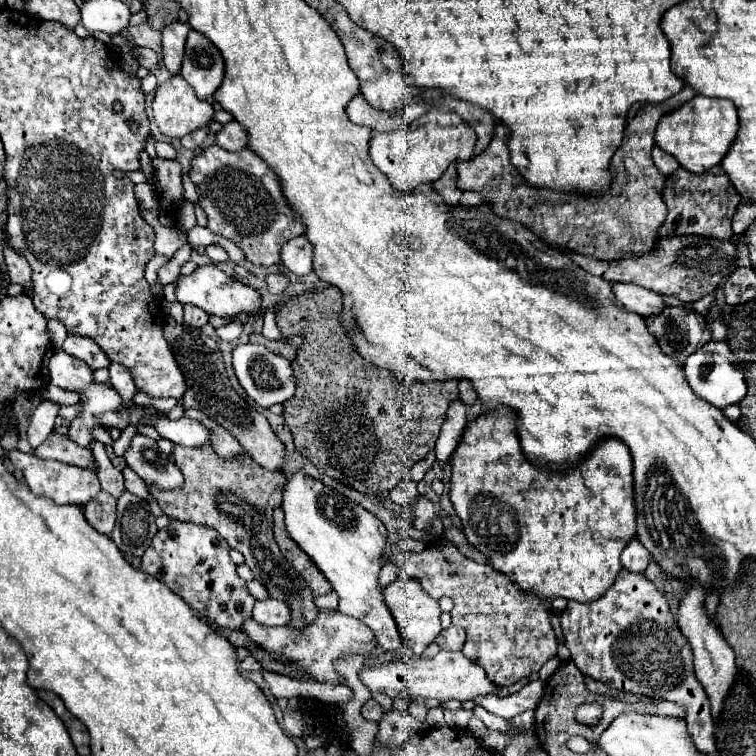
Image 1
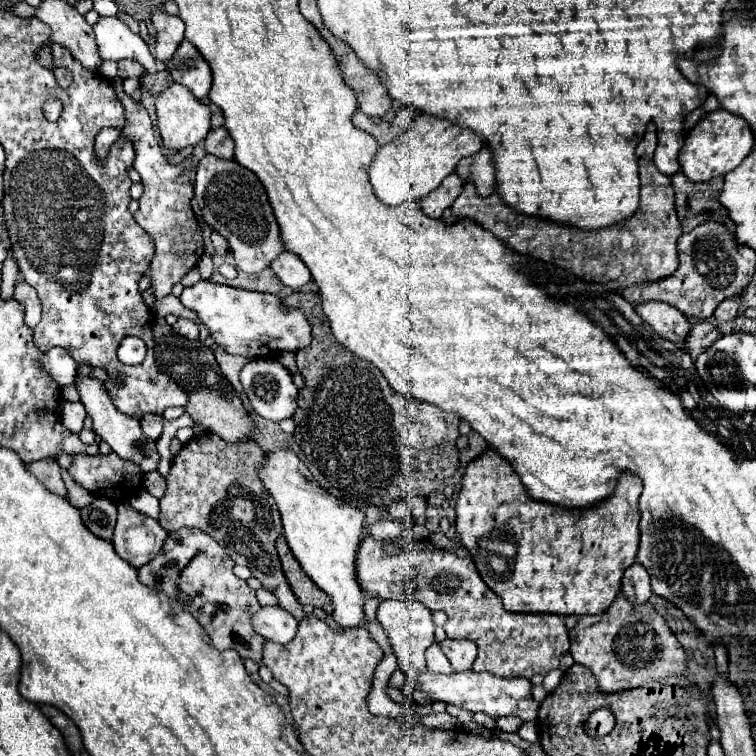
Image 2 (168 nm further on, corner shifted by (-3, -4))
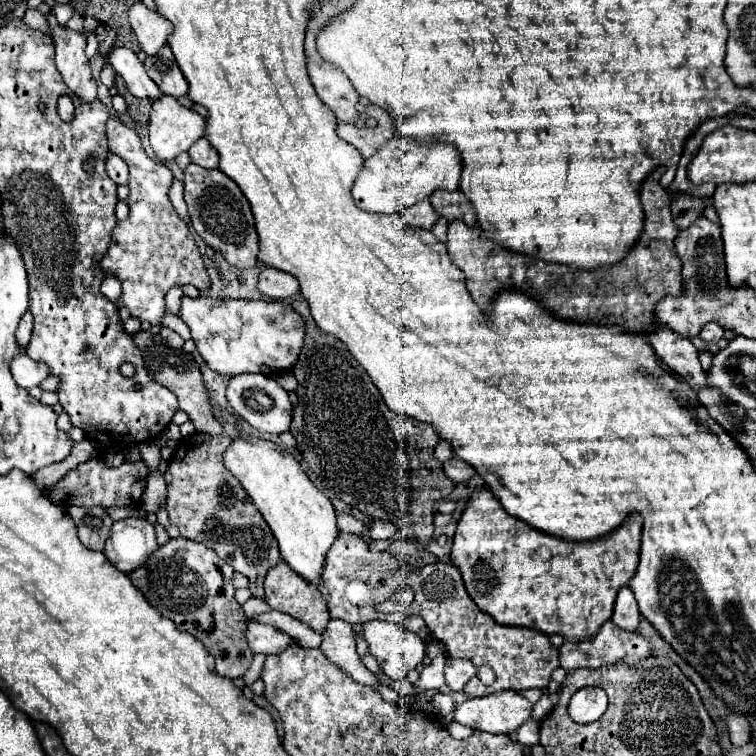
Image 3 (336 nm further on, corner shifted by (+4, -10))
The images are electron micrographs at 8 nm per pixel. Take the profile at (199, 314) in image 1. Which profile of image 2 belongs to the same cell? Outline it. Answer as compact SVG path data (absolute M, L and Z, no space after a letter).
M178 318L176 324L174 324L174 330L180 336L188 338L188 340L198 340L198 324L192 322L192 320L188 320L188 318Z

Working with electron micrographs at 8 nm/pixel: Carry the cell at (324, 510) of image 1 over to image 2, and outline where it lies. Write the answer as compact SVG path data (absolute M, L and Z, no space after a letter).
M274 450L266 456L266 466L260 472L260 480L278 504L284 538L304 568L304 572L322 588L334 604L334 620L340 626L364 626L364 602L366 592L362 592L356 580L356 548L366 536L366 516L362 510L338 500L330 492L322 490L310 476L308 466L290 450Z

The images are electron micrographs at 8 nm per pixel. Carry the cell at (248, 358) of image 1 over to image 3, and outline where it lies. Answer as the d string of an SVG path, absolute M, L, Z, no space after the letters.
M239 374L233 376L227 386L227 400L233 406L235 414L245 418L253 428L267 434L283 434L289 430L293 418L293 406L289 402L289 394L277 384L273 376L265 374Z

